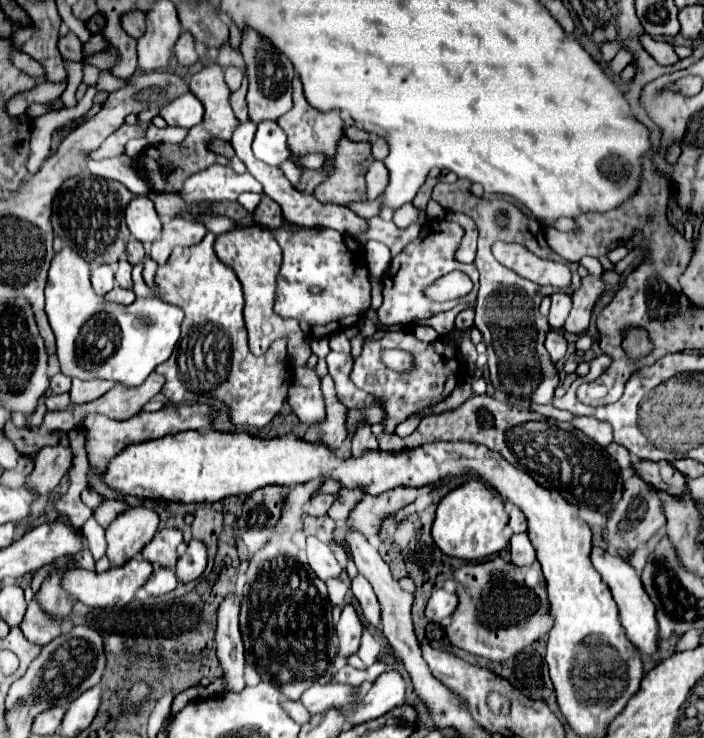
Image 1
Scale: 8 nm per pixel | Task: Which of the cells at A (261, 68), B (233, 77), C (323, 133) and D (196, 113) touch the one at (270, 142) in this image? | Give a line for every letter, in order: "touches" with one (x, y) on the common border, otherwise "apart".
A: touches (267, 120)
B: apart
C: touches (286, 138)
D: apart

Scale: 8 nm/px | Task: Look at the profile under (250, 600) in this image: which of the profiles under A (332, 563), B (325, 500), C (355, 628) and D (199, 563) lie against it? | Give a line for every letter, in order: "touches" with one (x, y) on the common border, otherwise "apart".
A: touches (316, 574)
B: touches (309, 500)
C: touches (335, 638)
D: apart

